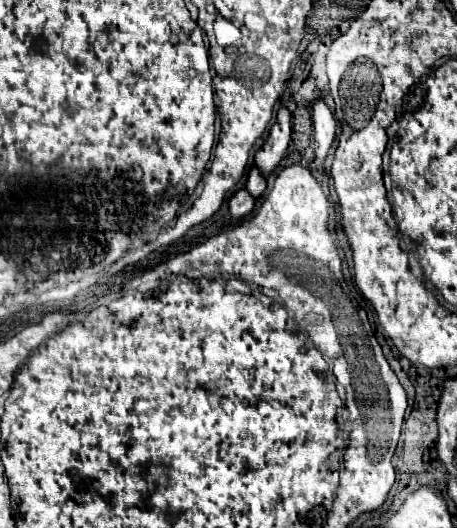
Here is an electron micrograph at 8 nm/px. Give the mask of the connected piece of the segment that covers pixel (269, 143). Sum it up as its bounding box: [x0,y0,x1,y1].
[254,108,292,176]

